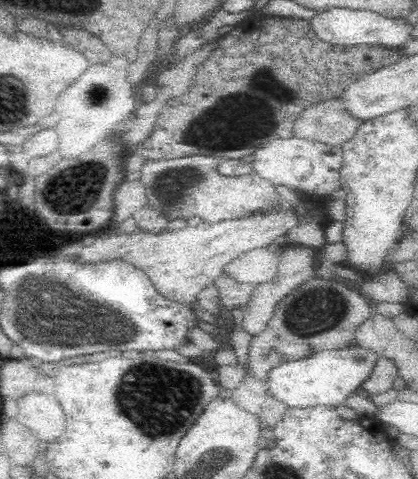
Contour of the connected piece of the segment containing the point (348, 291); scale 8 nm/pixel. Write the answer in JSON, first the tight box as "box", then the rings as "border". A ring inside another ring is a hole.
{"box":[245,274,373,385],"border":[[[317,274],[312,275],[280,298],[280,301],[276,301],[266,327],[252,335],[248,346],[248,364],[245,367],[247,373],[268,385],[272,369],[288,359],[298,359],[318,349],[354,344],[354,327],[373,311],[373,302],[343,279],[335,276],[324,279]]]}

